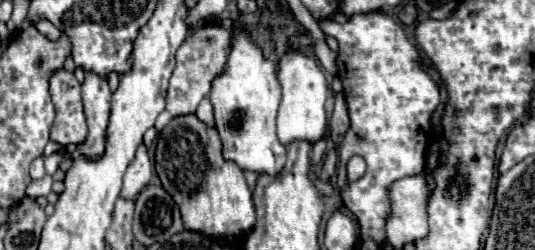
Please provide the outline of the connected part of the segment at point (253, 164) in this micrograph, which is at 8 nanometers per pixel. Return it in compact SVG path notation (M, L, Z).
M246 32L234 38L226 68L212 82L210 102L214 106L216 130L224 144L224 158L238 164L240 170L276 176L286 164L286 146L276 136L280 82L276 78L276 64L262 56L262 50Z

